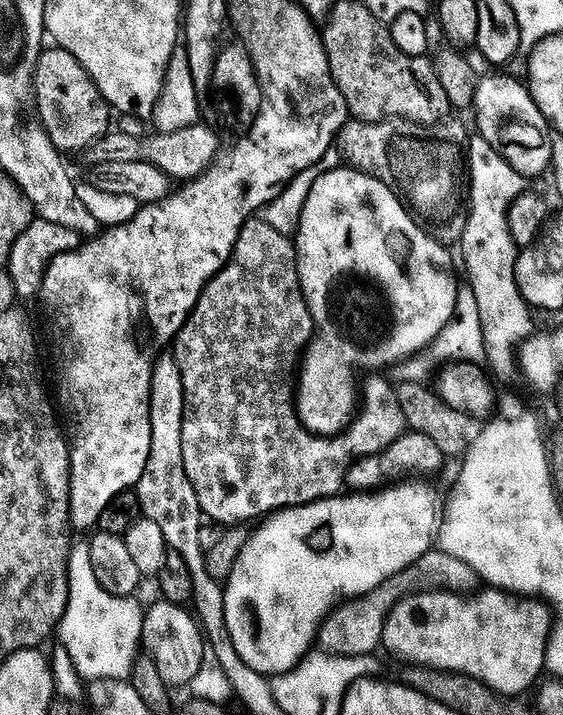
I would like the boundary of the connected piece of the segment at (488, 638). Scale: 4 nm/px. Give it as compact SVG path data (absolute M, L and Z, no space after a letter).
M487 591L471 598L421 594L401 600L384 624L383 647L401 656L408 666L466 675L484 683L500 697L522 697L538 680L536 636L519 599L506 591Z

